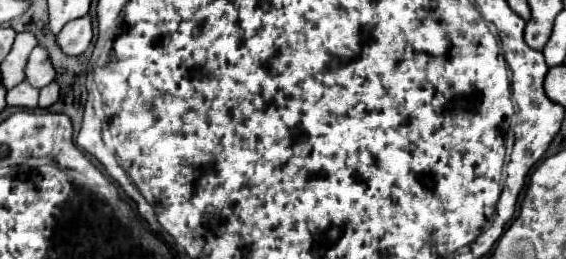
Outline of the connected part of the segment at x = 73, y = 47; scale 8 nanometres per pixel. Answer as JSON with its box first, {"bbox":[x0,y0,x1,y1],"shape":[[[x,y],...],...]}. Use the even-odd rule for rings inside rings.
{"bbox":[58,17,92,55],"shape":[[[78,17],[62,27],[58,33],[58,45],[66,55],[82,55],[92,41],[92,17]]]}

